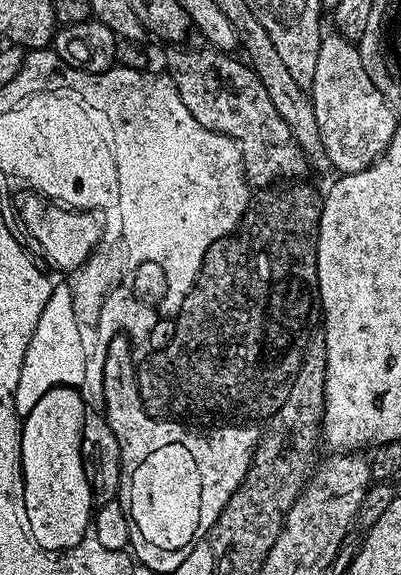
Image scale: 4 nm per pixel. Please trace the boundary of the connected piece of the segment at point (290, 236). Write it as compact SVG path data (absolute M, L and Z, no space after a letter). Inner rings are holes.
M296 183L293 189L284 189L279 193L279 188L268 187L260 193L251 198L248 212L244 214L243 219L240 220L240 224L235 233L230 237L223 237L218 239L212 246L206 251L204 256L204 262L200 268L200 275L197 277L194 287L186 295L186 299L182 303L182 307L175 314L174 320L176 323L176 334L174 339L169 343L164 349L157 349L155 351L149 352L147 355L148 362L145 365L141 364L136 370L136 382L140 388L140 398L144 404L145 411L152 417L160 417L161 415L168 415L171 409L204 409L209 405L212 409L217 409L220 413L233 413L236 417L264 417L263 419L271 419L277 411L282 407L282 403L286 403L286 395L290 395L290 387L294 387L294 379L298 375L298 371L302 367L302 359L304 358L304 352L308 350L308 342L312 340L314 336L314 330L312 330L312 312L317 312L318 309L318 294L320 288L318 287L318 267L316 266L316 244L318 243L318 231L320 230L320 216L322 215L322 207L324 206L323 196L318 192L316 194L316 189L312 185L300 185L304 183Z

